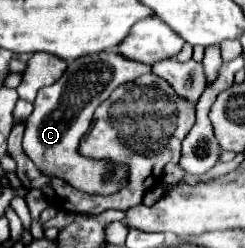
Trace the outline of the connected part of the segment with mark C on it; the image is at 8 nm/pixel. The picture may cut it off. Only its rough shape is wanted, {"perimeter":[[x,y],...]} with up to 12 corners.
{"perimeter":[[114,51],[38,91],[24,153],[84,193],[116,193],[122,163],[78,153],[96,107],[152,67]]}

